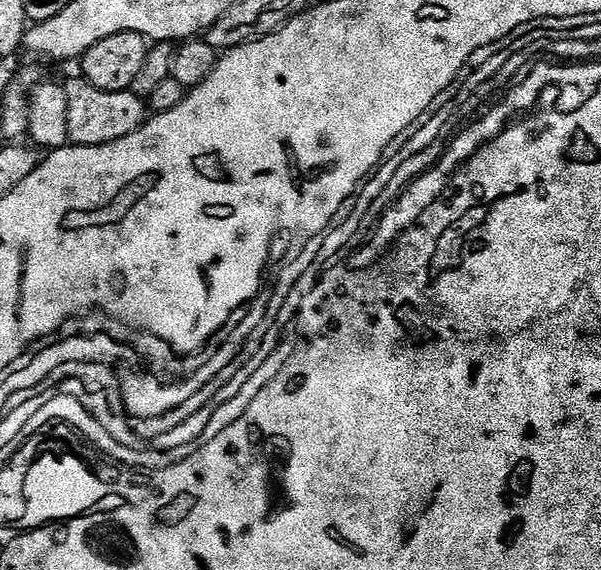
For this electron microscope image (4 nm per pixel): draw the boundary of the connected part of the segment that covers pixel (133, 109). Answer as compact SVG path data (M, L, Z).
M81 76L65 83L68 96L68 136L75 146L99 146L120 140L142 127L148 118L148 106L133 89L104 92Z

